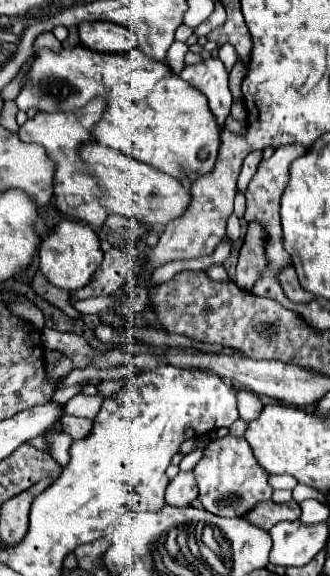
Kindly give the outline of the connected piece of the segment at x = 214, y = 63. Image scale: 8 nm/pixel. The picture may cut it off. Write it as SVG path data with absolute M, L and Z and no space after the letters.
M211 56L211 58L205 58L201 64L185 66L179 76L207 96L211 112L217 116L217 122L223 126L233 104L231 90L227 84L229 74L225 70L225 64L219 58Z

